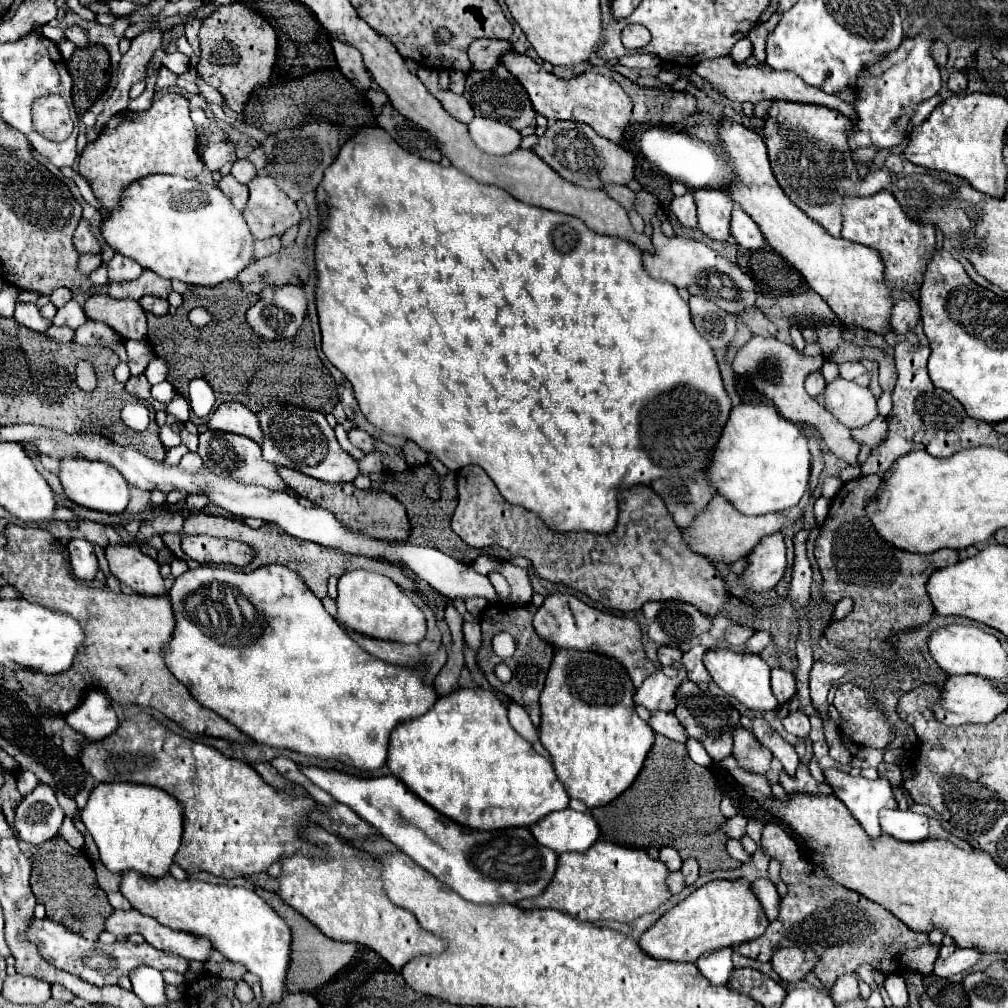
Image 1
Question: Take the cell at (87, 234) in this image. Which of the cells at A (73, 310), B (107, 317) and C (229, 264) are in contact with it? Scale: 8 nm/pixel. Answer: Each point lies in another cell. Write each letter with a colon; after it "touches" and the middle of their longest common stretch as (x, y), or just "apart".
A: apart
B: apart
C: touches (98, 233)

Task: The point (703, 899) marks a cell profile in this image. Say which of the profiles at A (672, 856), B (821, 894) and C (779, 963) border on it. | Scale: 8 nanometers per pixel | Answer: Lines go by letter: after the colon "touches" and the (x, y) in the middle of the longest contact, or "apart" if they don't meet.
A: apart
B: touches (753, 939)
C: apart

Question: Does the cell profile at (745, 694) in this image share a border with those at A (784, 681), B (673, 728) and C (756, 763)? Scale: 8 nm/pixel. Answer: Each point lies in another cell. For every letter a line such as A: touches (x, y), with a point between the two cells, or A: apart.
A: touches (771, 688)
B: apart
C: apart

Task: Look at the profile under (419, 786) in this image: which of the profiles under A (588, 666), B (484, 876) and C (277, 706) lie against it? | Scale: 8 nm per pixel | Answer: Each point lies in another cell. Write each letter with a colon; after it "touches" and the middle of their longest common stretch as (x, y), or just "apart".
A: touches (559, 779)
B: touches (446, 815)
C: touches (402, 722)

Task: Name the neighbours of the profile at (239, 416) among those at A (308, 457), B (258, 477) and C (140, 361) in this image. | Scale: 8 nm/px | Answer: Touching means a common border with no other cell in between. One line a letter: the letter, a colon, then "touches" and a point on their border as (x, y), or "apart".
A: touches (260, 428)
B: touches (236, 433)
C: apart

